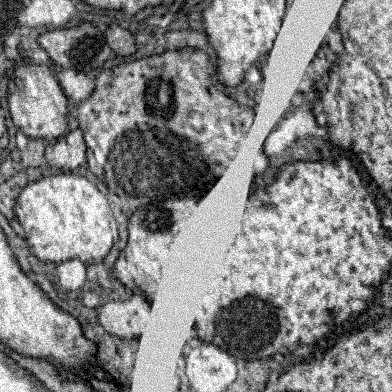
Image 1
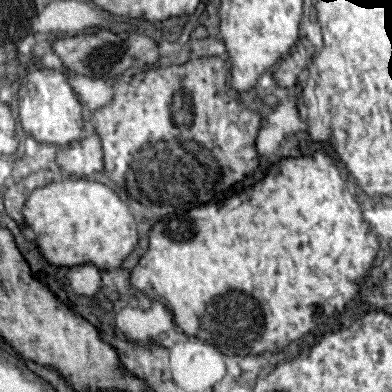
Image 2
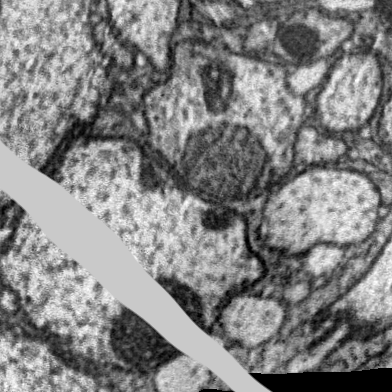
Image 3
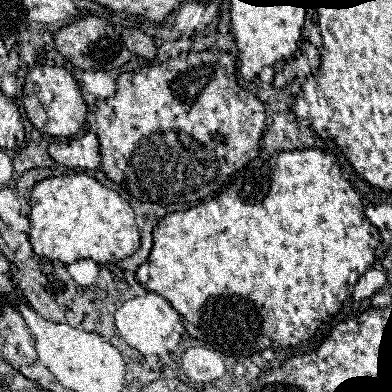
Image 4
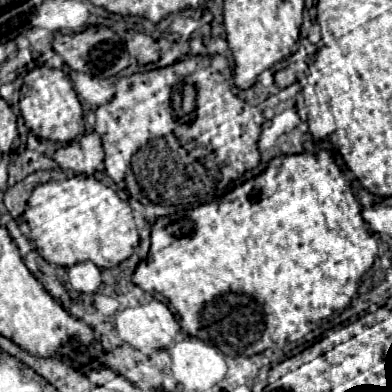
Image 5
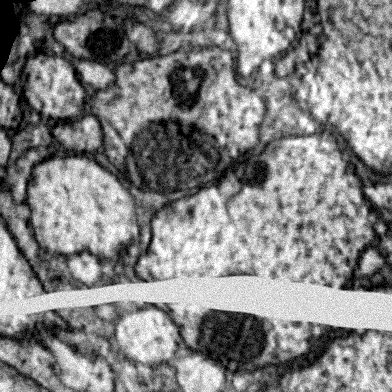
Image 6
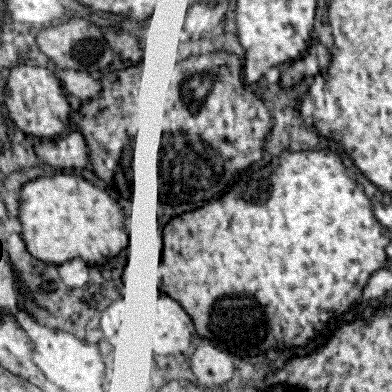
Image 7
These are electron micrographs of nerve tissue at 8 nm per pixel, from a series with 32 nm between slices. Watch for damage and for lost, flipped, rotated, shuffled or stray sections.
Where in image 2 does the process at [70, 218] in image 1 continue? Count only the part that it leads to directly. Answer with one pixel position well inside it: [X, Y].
[77, 222]

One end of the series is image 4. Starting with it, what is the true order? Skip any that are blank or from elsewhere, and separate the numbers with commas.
4, 7, 6, 3, 5, 1, 2

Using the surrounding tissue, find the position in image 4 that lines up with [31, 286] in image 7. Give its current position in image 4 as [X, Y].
[39, 286]

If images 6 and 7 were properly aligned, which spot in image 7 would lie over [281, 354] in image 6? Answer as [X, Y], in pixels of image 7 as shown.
[286, 339]

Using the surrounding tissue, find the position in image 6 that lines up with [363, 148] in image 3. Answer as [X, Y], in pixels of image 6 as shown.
[36, 134]

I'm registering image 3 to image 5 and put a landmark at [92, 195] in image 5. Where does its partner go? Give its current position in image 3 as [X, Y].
[308, 185]

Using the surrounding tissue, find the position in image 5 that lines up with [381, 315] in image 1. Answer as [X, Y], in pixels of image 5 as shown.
[366, 310]

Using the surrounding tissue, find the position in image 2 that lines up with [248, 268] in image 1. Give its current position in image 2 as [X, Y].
[228, 261]

